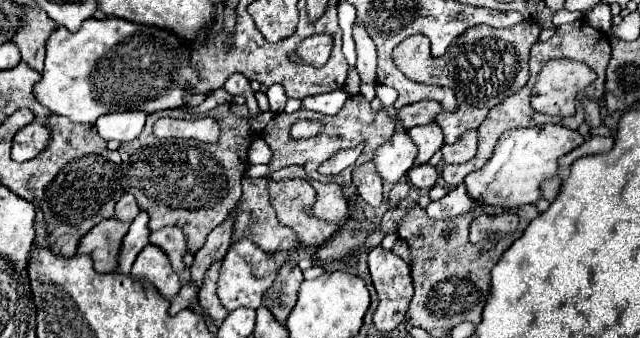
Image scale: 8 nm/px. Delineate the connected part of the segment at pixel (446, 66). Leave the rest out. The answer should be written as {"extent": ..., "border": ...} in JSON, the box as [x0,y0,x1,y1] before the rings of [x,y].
{"extent":[393,20,539,144],"border":[[[533,20],[521,22],[511,28],[491,28],[491,26],[477,26],[469,28],[469,32],[463,32],[441,58],[429,56],[429,46],[425,44],[423,36],[411,36],[403,40],[393,50],[393,60],[397,68],[415,82],[427,82],[437,86],[447,86],[455,92],[457,98],[457,110],[455,112],[441,112],[437,116],[437,124],[441,126],[445,134],[445,144],[453,144],[463,132],[471,128],[479,128],[485,120],[487,112],[501,104],[505,98],[513,96],[517,90],[521,90],[529,80],[529,50],[533,42],[539,38],[539,24]]]}

